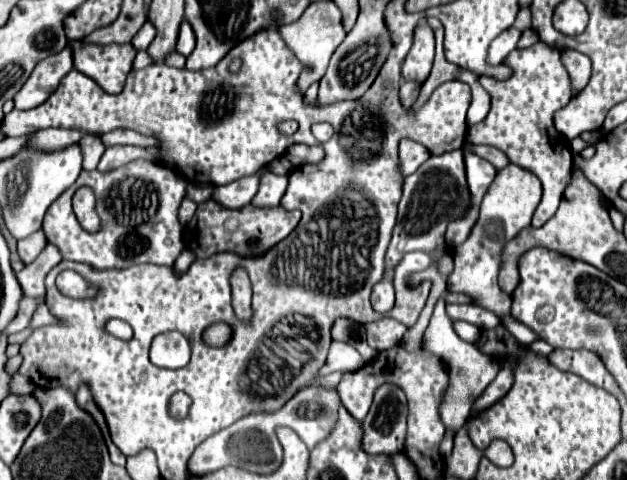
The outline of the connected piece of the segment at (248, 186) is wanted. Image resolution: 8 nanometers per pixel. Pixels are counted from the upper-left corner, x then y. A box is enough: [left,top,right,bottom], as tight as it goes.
[212,173,260,209]

